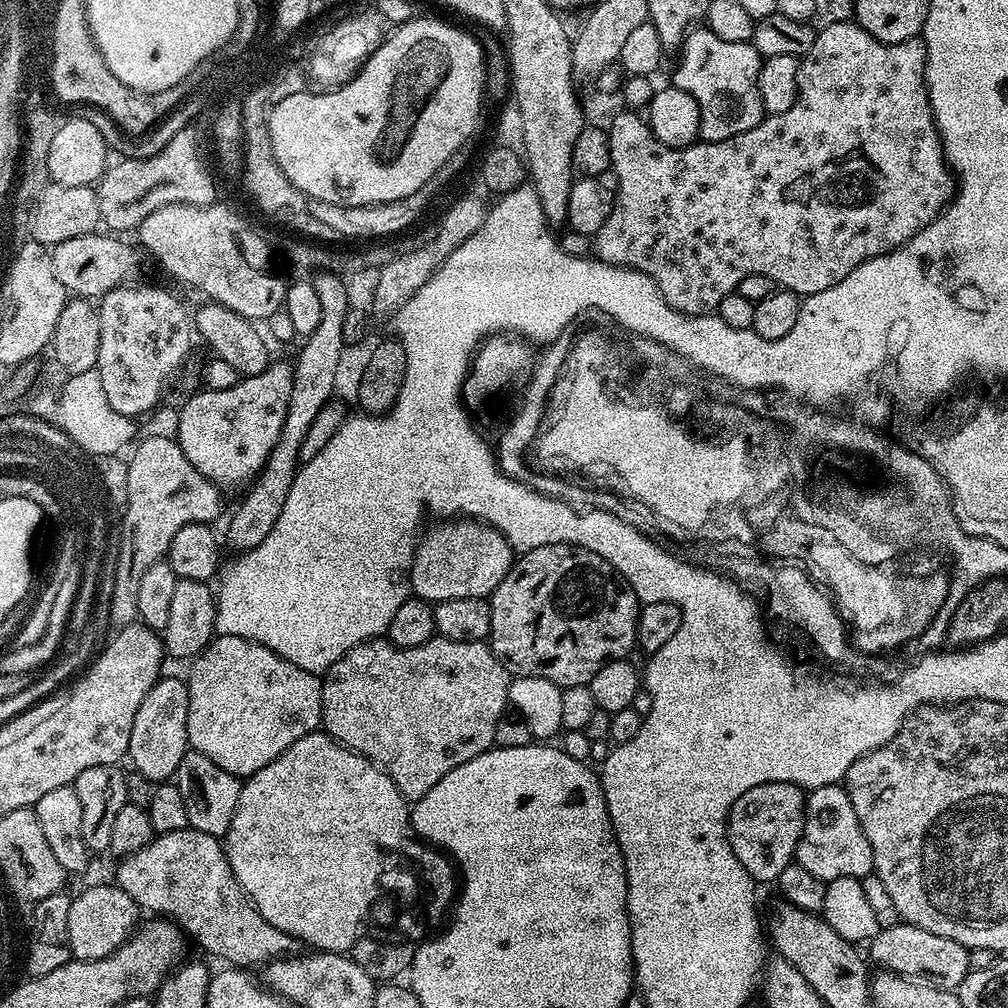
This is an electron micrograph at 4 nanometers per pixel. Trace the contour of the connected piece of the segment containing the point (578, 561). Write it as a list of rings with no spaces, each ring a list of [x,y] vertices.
[[[547,544],[523,553],[513,563],[506,578],[502,578],[502,582],[498,582],[498,586],[493,590],[490,597],[490,634],[488,640],[492,653],[496,655],[498,662],[502,662],[504,669],[513,677],[537,676],[559,684],[563,689],[573,688],[579,684],[588,684],[594,678],[594,674],[598,674],[598,670],[602,670],[602,666],[606,666],[606,662],[625,659],[629,655],[628,651],[637,647],[636,631],[640,625],[641,607],[639,598],[617,576],[616,570],[610,566],[610,562],[606,562],[606,558],[598,558],[595,551],[591,552],[585,548],[579,548],[577,544]]]

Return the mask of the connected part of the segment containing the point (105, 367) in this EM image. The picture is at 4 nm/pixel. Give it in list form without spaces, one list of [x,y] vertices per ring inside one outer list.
[[[145,282],[125,284],[99,297],[98,311],[102,322],[102,342],[98,342],[98,362],[95,370],[101,375],[102,388],[110,405],[118,414],[139,418],[164,396],[168,383],[180,372],[194,340],[194,320],[188,308],[172,292],[151,288]]]

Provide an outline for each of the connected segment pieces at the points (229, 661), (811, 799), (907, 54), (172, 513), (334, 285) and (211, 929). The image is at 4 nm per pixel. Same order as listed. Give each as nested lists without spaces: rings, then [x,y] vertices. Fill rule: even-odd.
[[[217,635],[199,656],[191,661],[188,685],[186,730],[191,751],[206,754],[214,766],[222,766],[230,774],[247,778],[262,766],[274,762],[298,738],[317,731],[322,724],[322,680],[317,673],[307,672],[274,654],[266,646],[241,636]]]
[[[840,784],[814,788],[807,793],[804,805],[804,829],[802,830],[802,838],[796,847],[794,860],[806,870],[810,870],[810,874],[814,874],[814,878],[825,882],[834,878],[859,880],[865,876],[873,875],[870,842],[866,842],[866,834],[858,822],[858,814],[854,814],[854,806],[850,806],[850,798]]]
[[[832,20],[828,22],[824,29],[821,27],[817,31],[814,46],[810,46],[810,50],[806,50],[806,54],[799,57],[798,98],[794,102],[794,106],[790,106],[790,110],[786,110],[782,114],[765,115],[764,121],[754,130],[746,130],[746,134],[734,134],[734,138],[726,138],[722,142],[697,142],[689,144],[687,148],[671,148],[662,142],[658,142],[658,138],[654,138],[654,134],[651,128],[648,127],[643,115],[632,110],[617,111],[611,117],[610,123],[612,125],[607,125],[606,131],[610,142],[610,162],[612,163],[610,170],[618,178],[618,194],[614,202],[614,210],[610,210],[610,218],[606,218],[606,226],[602,226],[602,230],[598,230],[595,234],[595,259],[601,260],[604,264],[613,264],[619,268],[633,268],[639,272],[645,272],[656,283],[661,298],[674,310],[684,312],[687,316],[703,316],[715,313],[716,308],[722,302],[722,298],[726,298],[731,292],[736,291],[738,282],[742,282],[742,278],[750,278],[750,274],[762,274],[762,278],[770,278],[781,289],[795,292],[801,298],[813,296],[822,290],[830,290],[830,286],[838,286],[838,282],[842,282],[842,278],[846,278],[846,274],[850,274],[850,270],[862,266],[862,262],[902,247],[907,240],[914,238],[914,234],[918,234],[926,226],[933,224],[936,217],[947,208],[949,200],[954,195],[954,177],[947,160],[944,159],[944,143],[940,140],[940,132],[936,128],[932,107],[928,101],[928,84],[924,80],[924,67],[926,66],[927,57],[923,39],[917,38],[906,42],[898,42],[897,44],[887,44],[886,42],[878,42],[878,38],[874,38],[874,34],[866,34],[866,30],[862,30],[862,26],[858,26],[852,20]]]
[[[171,435],[148,436],[127,457],[128,465],[128,504],[125,506],[124,520],[120,528],[120,553],[117,558],[117,572],[113,584],[112,604],[109,606],[111,623],[116,626],[131,624],[137,619],[138,610],[138,581],[142,574],[154,566],[154,562],[165,559],[168,555],[170,542],[174,542],[174,534],[182,530],[182,526],[191,524],[212,524],[220,512],[221,489],[216,487],[210,478],[198,474],[182,454],[179,443]]]
[[[323,270],[317,271],[310,280],[317,291],[321,307],[321,322],[317,329],[303,341],[300,353],[292,364],[292,385],[290,386],[290,402],[286,410],[286,422],[282,422],[282,434],[278,434],[278,442],[274,450],[270,450],[270,458],[266,458],[264,468],[255,480],[247,485],[240,505],[232,512],[228,520],[228,544],[233,553],[243,554],[254,550],[274,530],[274,522],[278,522],[278,514],[282,514],[282,506],[286,506],[286,498],[290,495],[290,486],[294,486],[294,478],[298,471],[300,459],[298,450],[302,446],[302,438],[318,412],[333,399],[332,391],[336,388],[336,379],[340,376],[340,359],[344,356],[346,345],[342,338],[342,321],[350,307],[345,282],[339,275]]]
[[[190,827],[162,832],[153,835],[152,841],[145,848],[131,852],[119,863],[114,883],[117,888],[130,894],[130,898],[134,898],[137,908],[175,922],[189,941],[197,940],[210,955],[225,960],[225,965],[248,970],[253,967],[251,964],[263,966],[285,956],[301,955],[301,941],[293,938],[290,932],[278,930],[278,926],[270,926],[270,922],[266,922],[266,918],[258,914],[240,883],[234,878],[234,870],[230,870],[228,853],[224,851],[223,843],[217,837],[202,834],[202,830]]]

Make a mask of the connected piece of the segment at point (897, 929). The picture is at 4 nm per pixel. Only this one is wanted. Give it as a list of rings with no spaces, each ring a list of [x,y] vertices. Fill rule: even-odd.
[[[903,922],[881,928],[880,933],[870,942],[872,956],[880,963],[881,969],[896,972],[909,980],[918,980],[936,985],[937,988],[959,989],[970,971],[969,949],[954,938],[942,938],[942,934],[930,934],[913,924]]]

